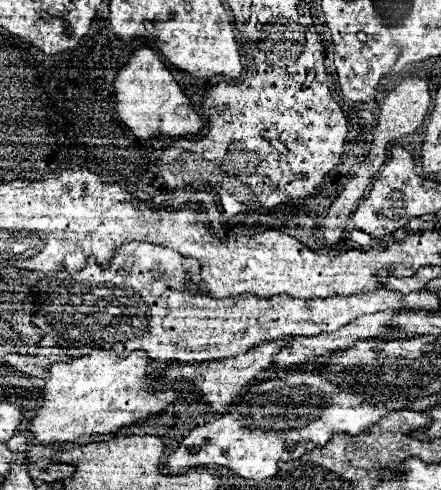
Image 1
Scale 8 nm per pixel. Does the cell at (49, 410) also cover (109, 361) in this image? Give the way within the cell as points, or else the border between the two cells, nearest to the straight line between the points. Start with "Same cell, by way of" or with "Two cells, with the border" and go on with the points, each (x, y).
Same cell, by way of (84, 385)

